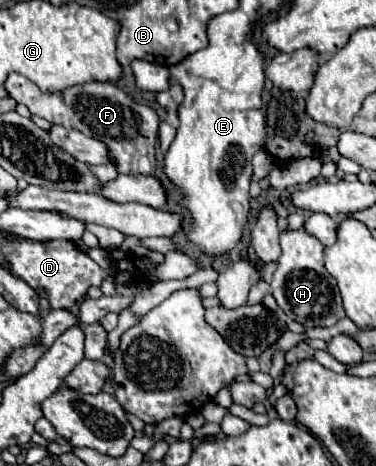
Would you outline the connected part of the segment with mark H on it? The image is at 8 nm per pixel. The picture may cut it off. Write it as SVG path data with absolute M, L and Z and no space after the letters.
M284 231L280 235L282 255L278 257L278 267L270 281L272 295L278 307L294 321L302 323L306 329L312 327L332 327L344 317L342 299L334 277L324 267L324 245L308 235L306 231Z

